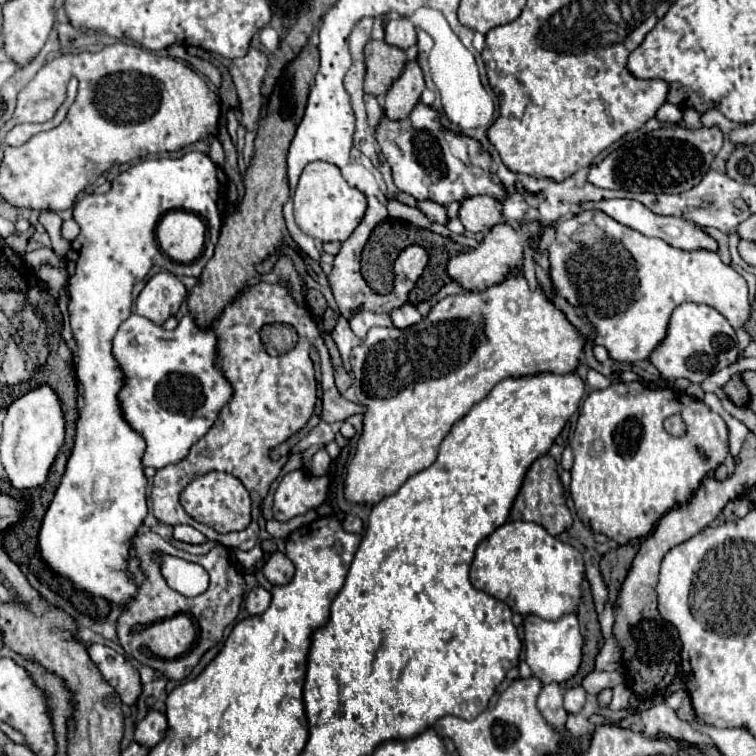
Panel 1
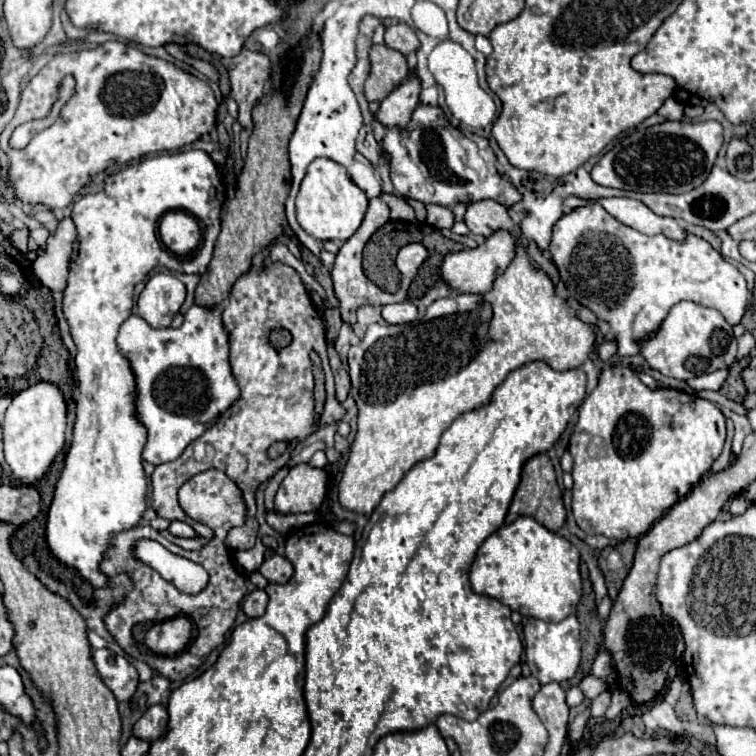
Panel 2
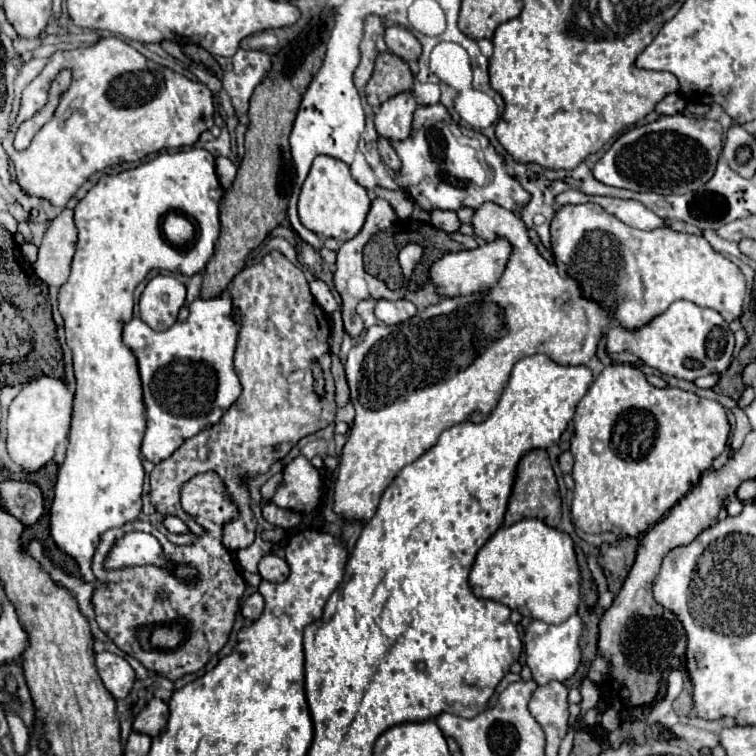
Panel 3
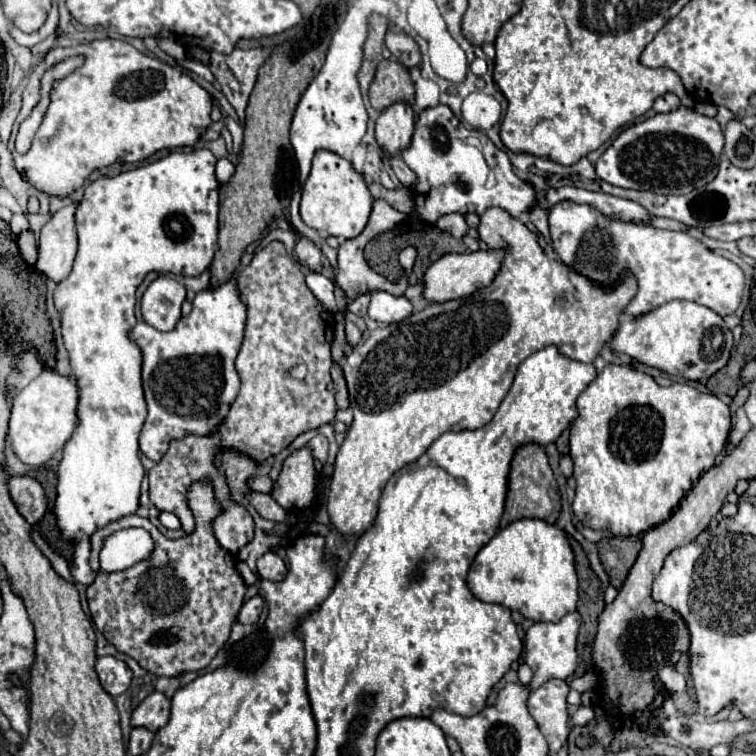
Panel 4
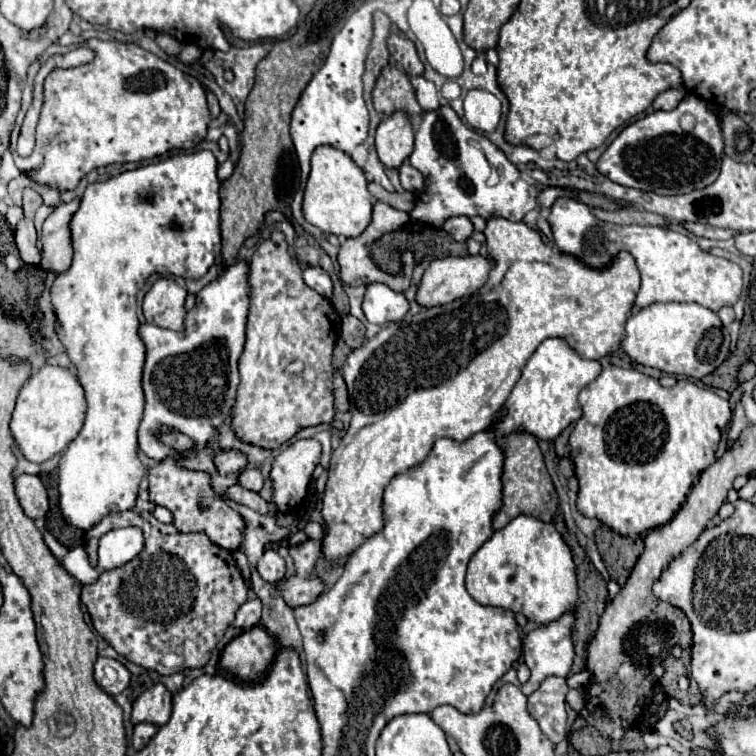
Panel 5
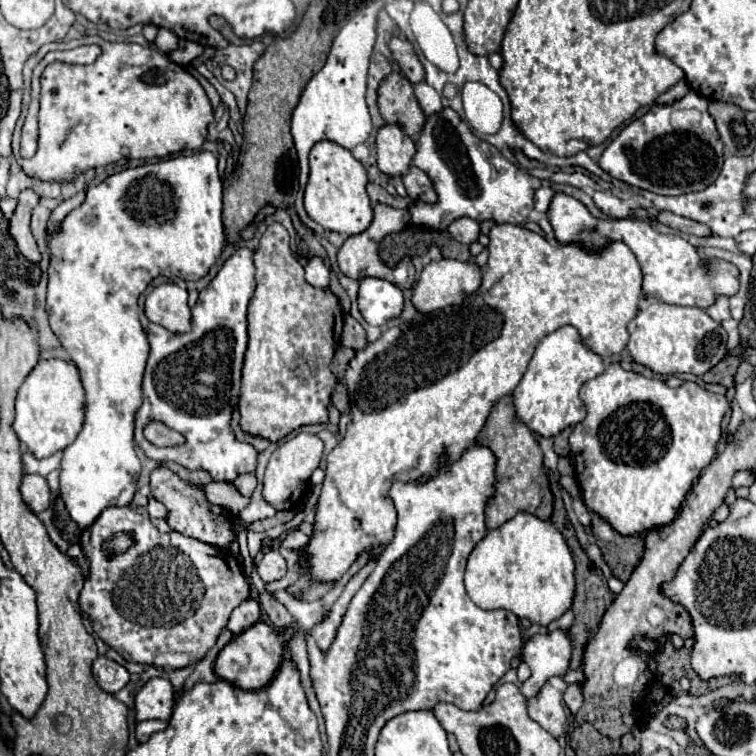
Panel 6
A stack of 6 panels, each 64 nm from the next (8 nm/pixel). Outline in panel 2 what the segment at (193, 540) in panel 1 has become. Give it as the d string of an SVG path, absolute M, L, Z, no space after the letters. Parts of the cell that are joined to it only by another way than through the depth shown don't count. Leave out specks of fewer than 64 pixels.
M172 520L168 530L170 530L170 534L174 534L174 536L184 536L184 538L196 536L196 532L194 532L186 522L180 522L180 520Z

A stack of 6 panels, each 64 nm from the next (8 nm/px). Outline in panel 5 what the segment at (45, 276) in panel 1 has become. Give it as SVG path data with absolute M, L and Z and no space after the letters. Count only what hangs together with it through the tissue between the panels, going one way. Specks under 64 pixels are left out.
M74 198L66 204L60 204L54 208L54 212L46 218L42 228L42 268L48 268L52 272L62 272L70 266L72 260L72 246L70 246L70 230L68 222L72 214L78 210L80 198Z

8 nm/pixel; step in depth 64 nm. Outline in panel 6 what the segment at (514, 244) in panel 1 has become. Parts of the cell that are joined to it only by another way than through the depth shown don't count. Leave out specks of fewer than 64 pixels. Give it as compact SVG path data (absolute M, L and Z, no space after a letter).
M442 258L438 262L430 262L428 266L424 266L420 280L414 286L412 304L420 314L436 312L446 306L458 306L458 304L462 304L462 300L466 296L470 296L478 290L480 280L482 280L480 270L474 262L460 262L460 260L448 260L448 258Z

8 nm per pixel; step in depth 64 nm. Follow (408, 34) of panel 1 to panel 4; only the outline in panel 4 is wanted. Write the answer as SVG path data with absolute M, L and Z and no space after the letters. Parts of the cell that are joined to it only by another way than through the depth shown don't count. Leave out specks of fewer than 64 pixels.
M388 32L386 34L386 48L408 70L420 66L418 44L408 34L404 34L404 32Z

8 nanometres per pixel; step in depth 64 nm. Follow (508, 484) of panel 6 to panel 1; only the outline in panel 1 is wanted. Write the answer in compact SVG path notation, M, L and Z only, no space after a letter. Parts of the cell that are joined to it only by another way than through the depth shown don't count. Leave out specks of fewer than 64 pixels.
M550 454L540 456L538 460L532 462L532 466L526 472L526 478L522 482L522 488L514 500L514 506L510 510L508 520L530 520L540 526L544 526L552 536L558 536L562 530L566 530L572 524L572 514L566 506L564 498L564 488L560 484L558 472L556 472L556 462Z

